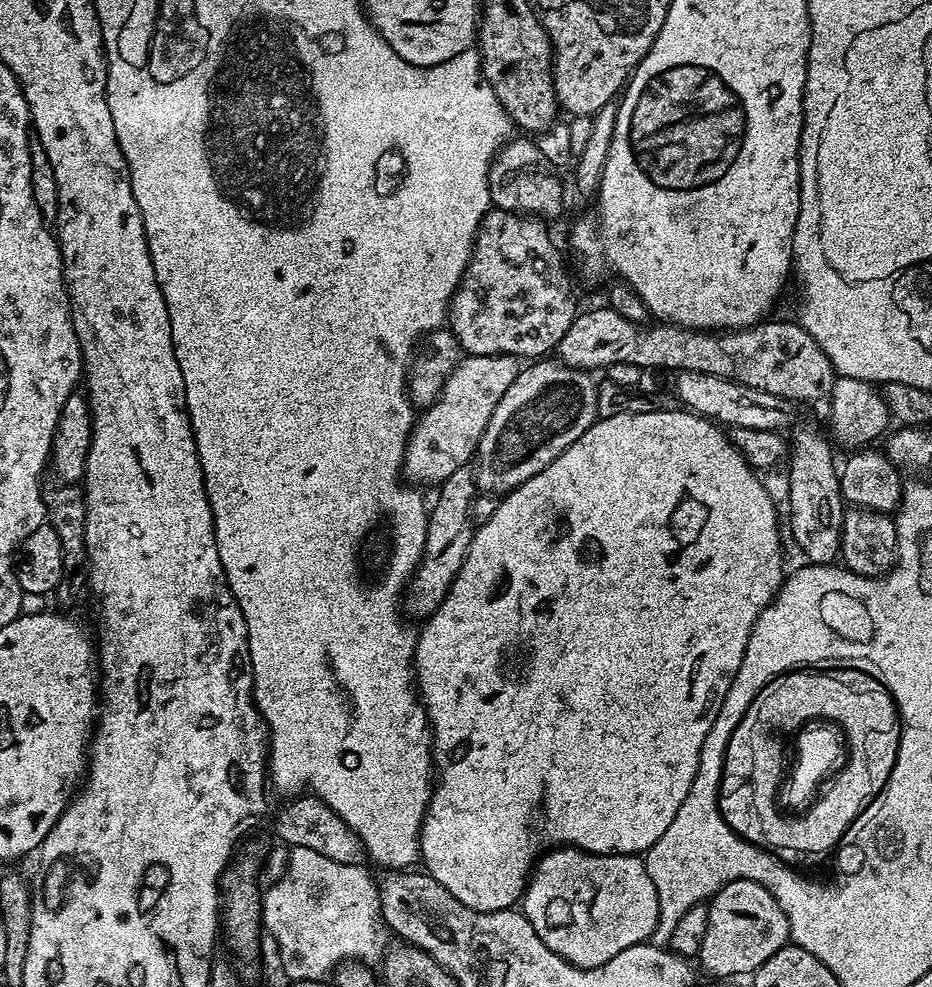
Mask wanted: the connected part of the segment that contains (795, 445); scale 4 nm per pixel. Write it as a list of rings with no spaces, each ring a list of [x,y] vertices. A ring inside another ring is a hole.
[[[799,428],[791,433],[790,459],[786,464],[788,520],[792,523],[792,536],[796,539],[797,546],[804,551],[803,559],[810,564],[830,564],[840,556],[840,539],[846,511],[846,501],[840,493],[838,460],[836,464],[827,435],[824,437],[812,428]]]

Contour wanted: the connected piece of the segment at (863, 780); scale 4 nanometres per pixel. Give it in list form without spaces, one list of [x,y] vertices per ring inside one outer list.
[[[844,664],[844,668],[828,668],[822,666],[821,668],[794,668],[791,670],[785,670],[781,676],[775,677],[771,680],[765,688],[761,688],[758,698],[754,698],[754,702],[750,706],[750,710],[746,710],[746,714],[742,718],[742,722],[738,722],[738,726],[734,730],[734,734],[730,738],[732,743],[732,752],[728,752],[728,776],[724,776],[724,800],[721,803],[724,804],[724,816],[728,816],[728,820],[732,820],[732,828],[737,828],[744,834],[744,836],[752,836],[752,840],[760,840],[760,844],[777,844],[778,834],[776,834],[776,819],[779,818],[780,812],[776,809],[776,804],[772,800],[764,801],[759,800],[758,797],[763,794],[767,788],[775,789],[778,785],[778,769],[780,766],[780,747],[783,746],[783,739],[787,733],[802,726],[804,722],[814,718],[814,714],[827,714],[829,717],[835,718],[842,726],[846,726],[848,733],[851,735],[851,752],[848,753],[848,760],[852,764],[852,768],[846,768],[843,771],[842,776],[848,776],[848,772],[852,772],[852,784],[844,784],[844,796],[840,796],[840,804],[836,804],[836,808],[844,808],[844,812],[832,812],[832,804],[827,804],[824,808],[817,808],[815,806],[809,807],[807,811],[800,817],[800,821],[796,820],[784,820],[780,824],[780,828],[786,835],[783,837],[783,844],[786,846],[802,846],[803,848],[811,848],[812,853],[826,854],[826,850],[835,849],[840,840],[843,838],[846,830],[855,821],[852,816],[852,808],[856,808],[856,813],[860,814],[861,810],[865,808],[863,804],[860,804],[860,796],[864,796],[864,792],[852,792],[852,788],[860,788],[860,784],[872,784],[872,788],[876,788],[876,784],[881,784],[883,787],[890,778],[892,773],[892,767],[896,761],[896,755],[898,754],[898,746],[900,745],[900,729],[902,727],[900,723],[900,714],[896,710],[896,701],[893,700],[892,695],[889,694],[888,688],[878,679],[878,677],[872,672],[856,672],[856,668],[852,668],[852,664]]]

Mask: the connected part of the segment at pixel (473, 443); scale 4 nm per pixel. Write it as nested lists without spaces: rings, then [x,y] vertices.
[[[465,355],[458,362],[458,366],[454,366],[450,378],[446,378],[446,386],[442,394],[429,408],[423,409],[415,417],[412,432],[408,436],[408,449],[404,452],[403,475],[416,486],[425,486],[424,484],[438,486],[443,480],[450,478],[454,470],[465,467],[475,457],[476,447],[480,444],[482,434],[498,402],[502,402],[506,390],[514,386],[514,378],[518,378],[521,367],[521,361],[514,356]]]

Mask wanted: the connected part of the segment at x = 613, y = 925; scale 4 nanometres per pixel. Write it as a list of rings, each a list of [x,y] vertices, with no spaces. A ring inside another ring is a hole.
[[[567,846],[553,847],[537,859],[524,890],[522,911],[538,938],[542,938],[554,954],[579,968],[601,968],[614,954],[651,941],[660,913],[658,890],[654,890],[654,882],[650,882],[650,874],[646,874],[646,866],[639,855],[595,856],[592,852]]]

